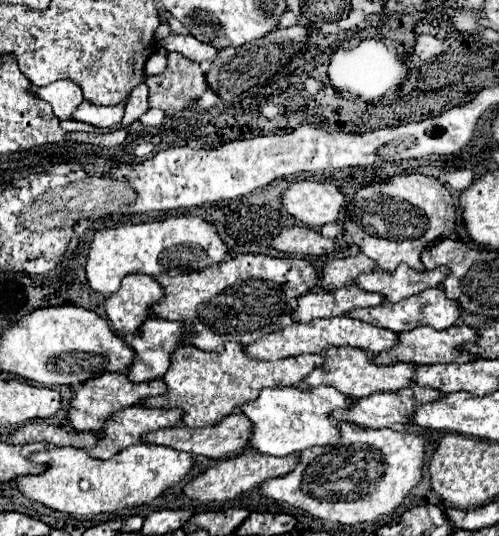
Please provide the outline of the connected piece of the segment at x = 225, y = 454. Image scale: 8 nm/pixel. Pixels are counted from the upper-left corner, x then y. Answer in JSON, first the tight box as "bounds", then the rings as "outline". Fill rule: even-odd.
{"bounds":[143,414,251,458],"outline":[[[231,414],[223,418],[219,424],[211,428],[187,428],[187,426],[173,426],[173,428],[163,428],[157,432],[149,432],[143,436],[145,442],[149,444],[167,444],[171,448],[191,452],[195,456],[207,456],[207,458],[231,458],[241,454],[251,440],[251,422],[243,418],[241,414]]]}

